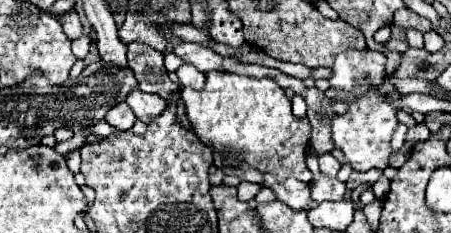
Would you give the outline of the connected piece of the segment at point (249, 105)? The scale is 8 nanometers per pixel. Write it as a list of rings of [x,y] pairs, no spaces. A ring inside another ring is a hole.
[[[208,72],[202,90],[182,88],[188,120],[196,136],[212,148],[214,166],[224,174],[238,176],[246,182],[264,186],[262,174],[274,172],[310,182],[306,152],[312,126],[308,118],[294,118],[290,100],[284,90],[270,78],[248,78],[230,72]]]

